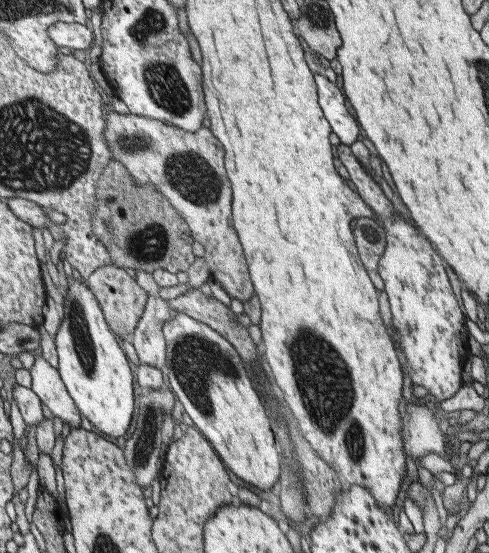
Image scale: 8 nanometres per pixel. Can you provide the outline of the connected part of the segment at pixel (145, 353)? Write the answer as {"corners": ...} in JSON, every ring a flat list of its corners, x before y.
{"corners":[[137,270,134,281,145,291,147,297,143,314,133,330,131,345,136,351,139,363,165,371,166,343,162,326,176,312,168,306,165,291,155,285,151,273]]}

